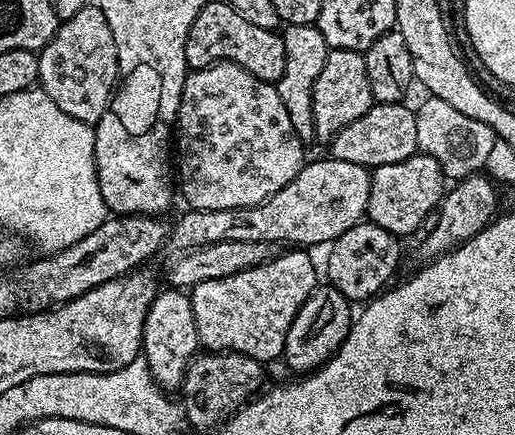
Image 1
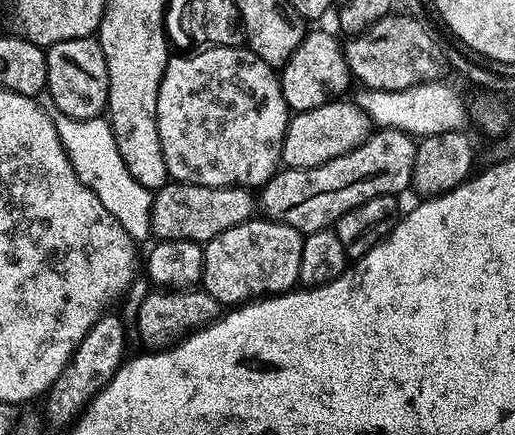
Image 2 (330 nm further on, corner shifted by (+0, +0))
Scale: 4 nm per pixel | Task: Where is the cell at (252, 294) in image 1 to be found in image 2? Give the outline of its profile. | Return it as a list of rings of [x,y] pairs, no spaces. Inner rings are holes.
[[[245,220],[203,245],[203,291],[210,293],[221,306],[243,306],[293,291],[298,284],[304,239],[297,228],[279,224],[277,220]]]

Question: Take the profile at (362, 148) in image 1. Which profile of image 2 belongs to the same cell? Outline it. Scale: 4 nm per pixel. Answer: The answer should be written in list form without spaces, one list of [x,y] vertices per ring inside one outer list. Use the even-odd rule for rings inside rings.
[[[337,98],[331,100],[328,104],[318,106],[314,110],[297,112],[289,119],[288,129],[284,135],[284,141],[282,142],[282,154],[280,155],[280,159],[283,167],[313,168],[314,166],[322,166],[342,154],[354,151],[358,145],[365,144],[373,128],[374,125],[368,121],[367,114],[364,113],[358,105],[351,104],[348,98]]]

